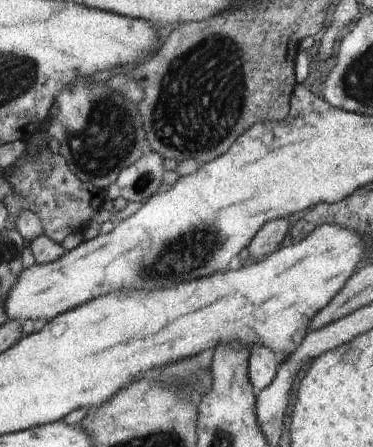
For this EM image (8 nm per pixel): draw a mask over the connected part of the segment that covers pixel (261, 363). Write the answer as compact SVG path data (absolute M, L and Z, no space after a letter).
M253 346L251 348L247 369L256 395L275 379L279 363L278 357L272 350L268 350L264 346Z

